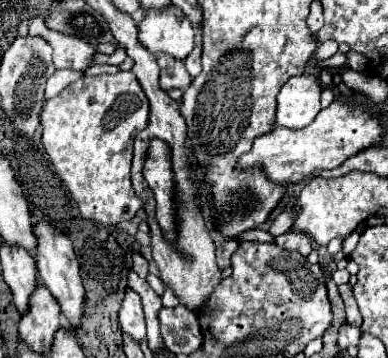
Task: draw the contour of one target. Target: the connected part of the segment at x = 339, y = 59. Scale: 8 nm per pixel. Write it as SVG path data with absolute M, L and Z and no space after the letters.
M337 52L331 58L318 61L321 68L338 69L339 67L347 64L347 56L341 52Z

